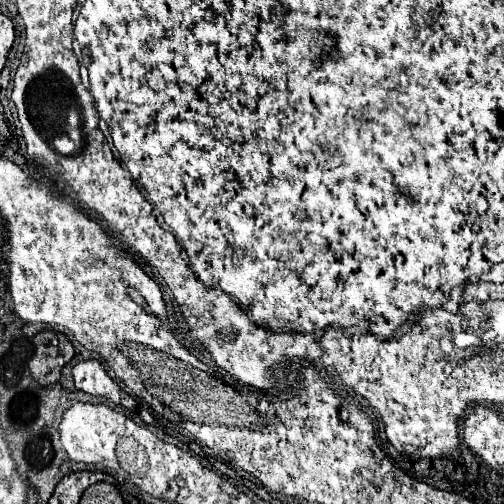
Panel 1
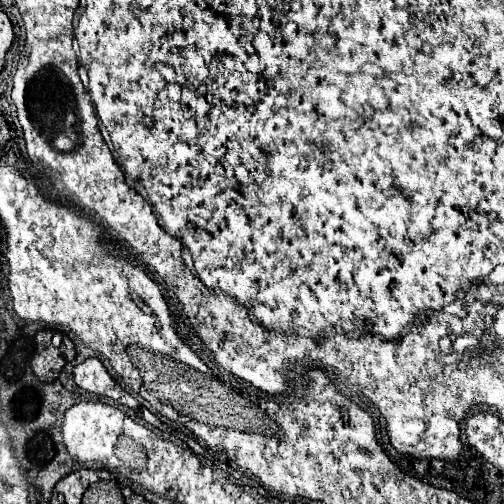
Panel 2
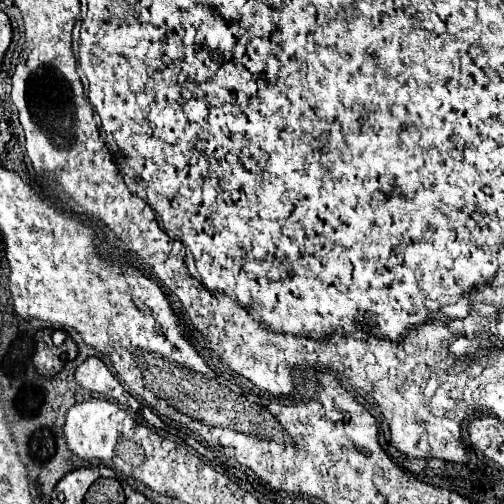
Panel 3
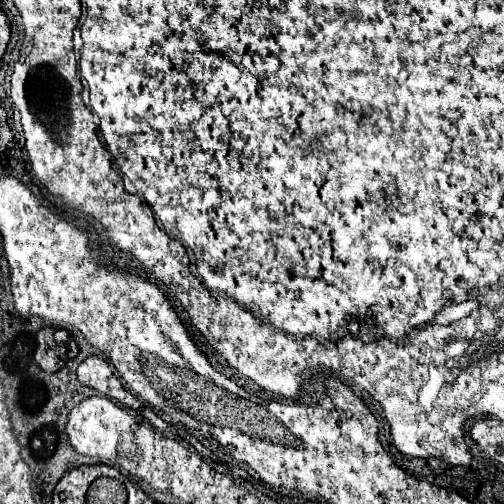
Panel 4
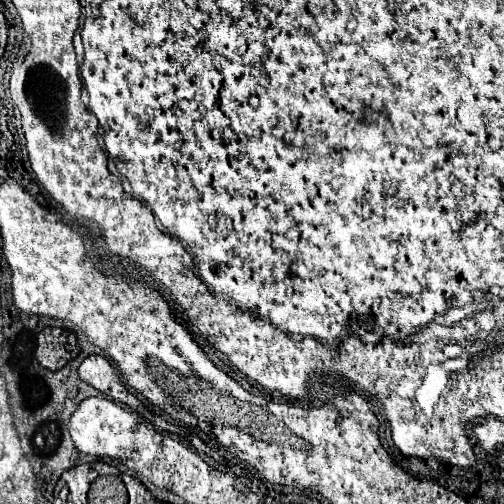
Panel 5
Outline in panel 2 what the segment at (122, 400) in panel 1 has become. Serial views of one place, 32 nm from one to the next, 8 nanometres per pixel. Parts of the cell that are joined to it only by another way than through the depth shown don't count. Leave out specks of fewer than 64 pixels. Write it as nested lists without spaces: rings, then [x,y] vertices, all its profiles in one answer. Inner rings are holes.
[[[88,358],[82,364],[74,366],[72,374],[74,374],[76,386],[90,394],[112,398],[118,404],[126,404],[130,408],[140,406],[140,402],[134,396],[130,396],[126,390],[122,390],[118,386],[118,382],[108,374],[108,370],[104,368],[104,364],[98,358]]]

